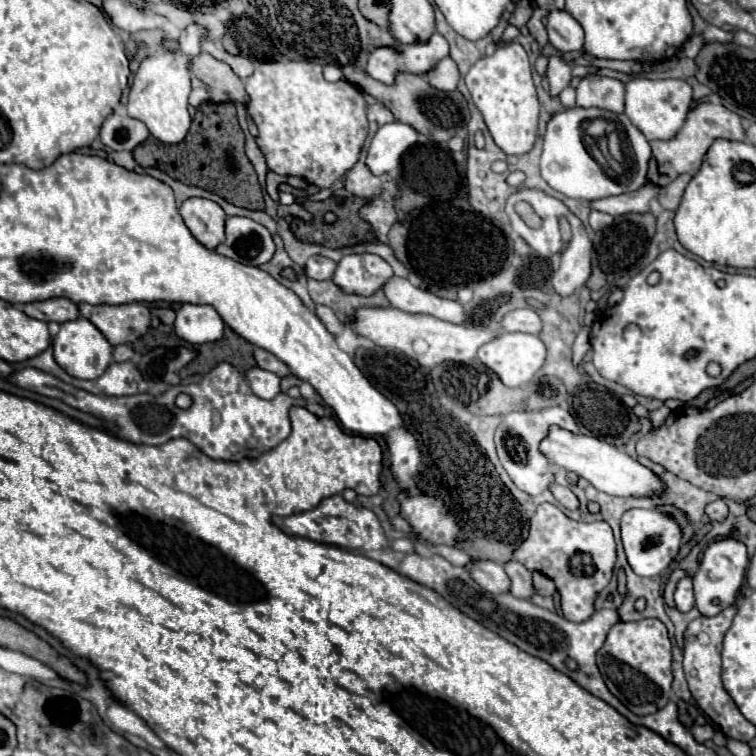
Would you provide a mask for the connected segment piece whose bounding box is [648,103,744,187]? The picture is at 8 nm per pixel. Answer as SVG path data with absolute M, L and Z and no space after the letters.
M698 103L694 109L688 111L688 117L684 121L684 125L680 127L680 131L672 137L672 139L664 139L664 141L650 141L652 147L652 159L650 159L650 167L648 167L648 179L650 183L664 187L668 185L672 179L676 179L680 173L694 173L700 169L704 151L708 151L708 147L712 145L714 139L724 137L724 139L734 139L734 141L742 141L744 139L744 121L736 113L726 109L720 103Z

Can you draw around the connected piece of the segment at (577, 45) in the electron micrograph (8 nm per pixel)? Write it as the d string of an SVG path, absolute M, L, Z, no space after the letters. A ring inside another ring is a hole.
M552 9L548 15L546 31L548 31L550 43L562 53L580 51L584 45L584 29L568 11Z

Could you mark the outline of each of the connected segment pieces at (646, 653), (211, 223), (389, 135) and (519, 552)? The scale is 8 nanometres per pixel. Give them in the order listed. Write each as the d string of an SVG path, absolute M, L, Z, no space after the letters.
M658 619L618 621L610 629L606 643L596 655L596 663L606 687L634 715L652 715L666 707L672 687L670 659L672 651L668 629Z
M192 197L182 203L180 215L196 241L206 249L216 249L224 241L226 215L218 203Z
M394 121L378 129L368 149L368 167L374 175L388 173L396 169L402 161L402 155L418 143L418 133L414 127Z
M538 505L530 519L528 539L514 551L514 559L530 571L540 571L556 583L560 607L568 621L586 621L594 613L594 597L606 587L616 563L616 543L606 521L578 523L568 519L556 505Z

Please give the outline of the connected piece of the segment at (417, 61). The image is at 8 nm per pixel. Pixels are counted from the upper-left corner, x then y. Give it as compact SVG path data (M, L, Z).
M432 33L430 39L416 39L414 43L396 43L376 47L370 53L366 71L380 83L392 85L400 73L422 73L434 63L449 55L449 44L440 33Z

